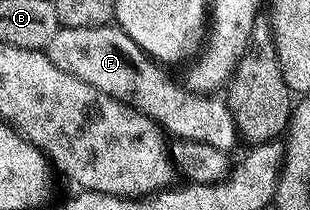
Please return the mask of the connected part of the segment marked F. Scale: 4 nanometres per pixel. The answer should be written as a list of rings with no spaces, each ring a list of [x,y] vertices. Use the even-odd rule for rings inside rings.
[[[118,25],[89,28],[64,26],[55,33],[51,43],[46,46],[45,53],[49,60],[53,60],[53,64],[57,64],[57,68],[61,68],[61,72],[69,72],[69,76],[77,76],[77,80],[93,84],[97,92],[105,92],[118,102],[141,111],[147,118],[152,118],[172,139],[225,151],[230,151],[231,145],[237,142],[231,109],[222,97],[204,96],[184,87],[179,88],[163,72],[163,66],[148,58],[139,43],[120,30]]]

